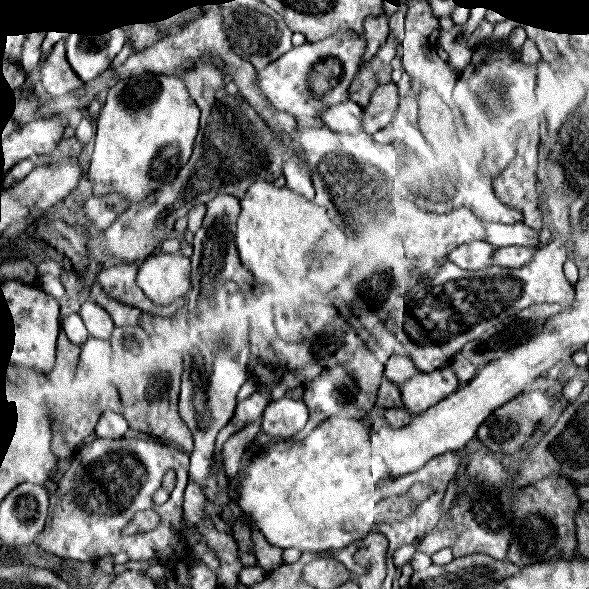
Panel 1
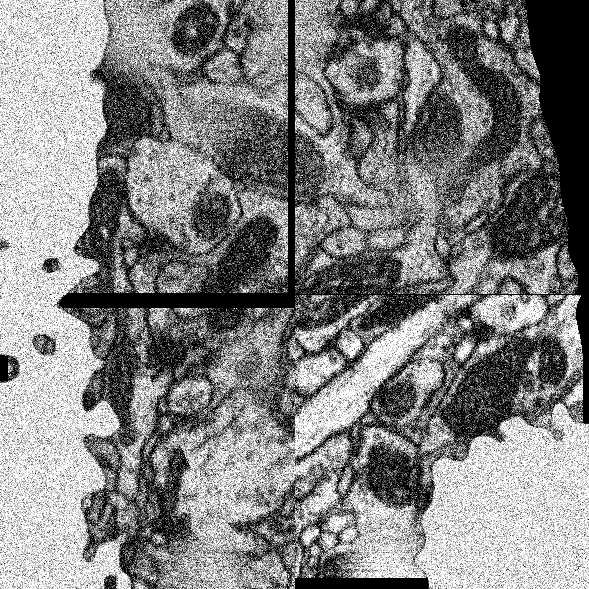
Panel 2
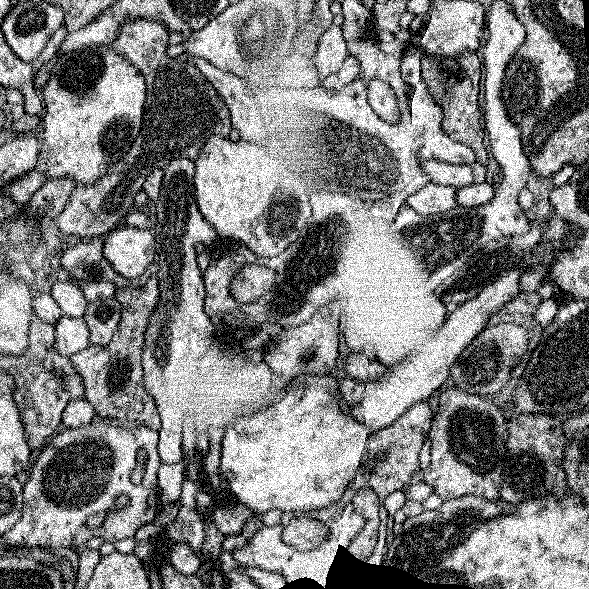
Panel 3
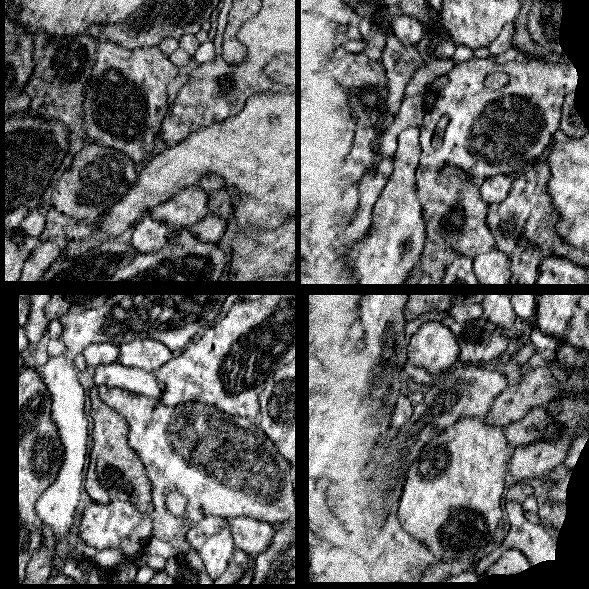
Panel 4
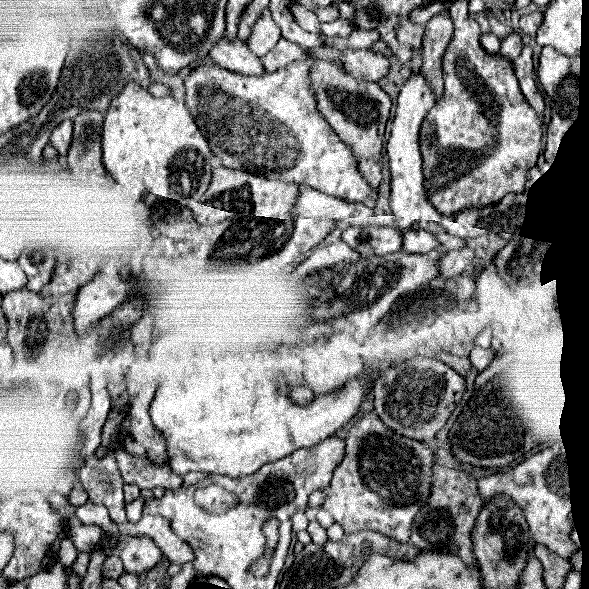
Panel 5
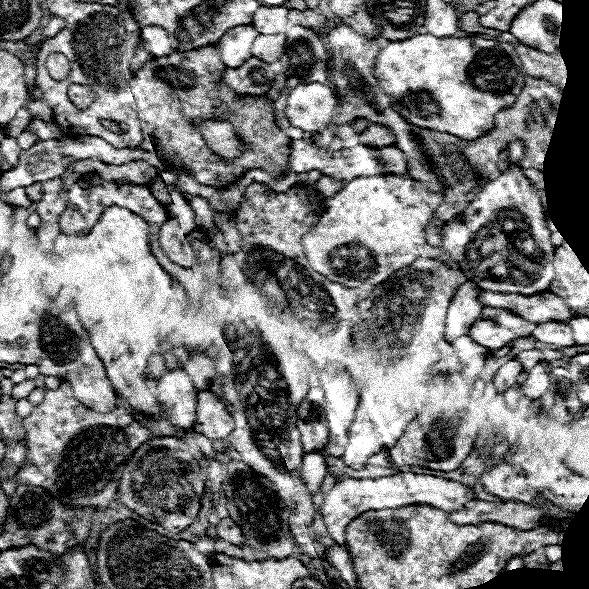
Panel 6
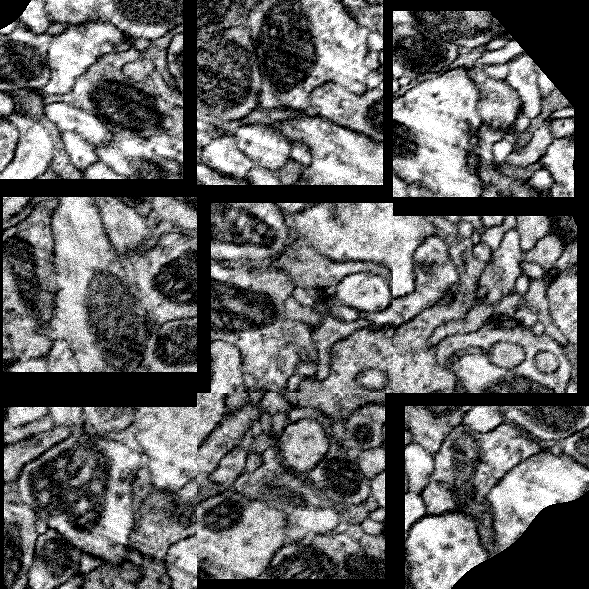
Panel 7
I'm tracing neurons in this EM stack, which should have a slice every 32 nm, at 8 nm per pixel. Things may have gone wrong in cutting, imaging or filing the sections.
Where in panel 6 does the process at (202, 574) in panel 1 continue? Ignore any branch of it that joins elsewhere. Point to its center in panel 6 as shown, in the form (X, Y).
(9, 150)

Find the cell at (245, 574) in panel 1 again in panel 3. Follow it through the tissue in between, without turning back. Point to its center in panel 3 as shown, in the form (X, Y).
(232, 543)

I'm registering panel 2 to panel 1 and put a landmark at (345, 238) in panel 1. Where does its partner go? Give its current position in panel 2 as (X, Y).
(233, 182)

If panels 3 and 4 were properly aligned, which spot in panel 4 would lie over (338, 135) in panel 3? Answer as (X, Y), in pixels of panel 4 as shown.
(221, 469)

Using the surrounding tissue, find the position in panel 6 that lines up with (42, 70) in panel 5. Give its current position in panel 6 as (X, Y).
(442, 112)

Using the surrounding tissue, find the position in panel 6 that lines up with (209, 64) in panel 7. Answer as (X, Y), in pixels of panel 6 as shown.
(165, 497)

